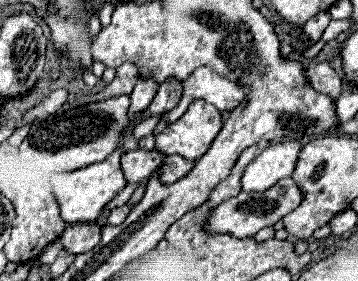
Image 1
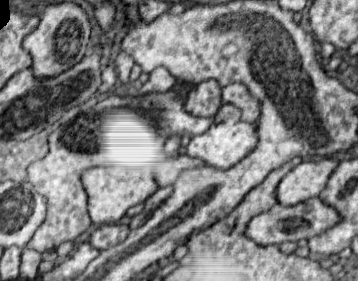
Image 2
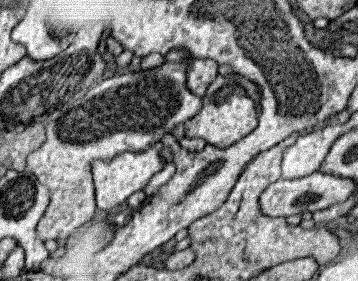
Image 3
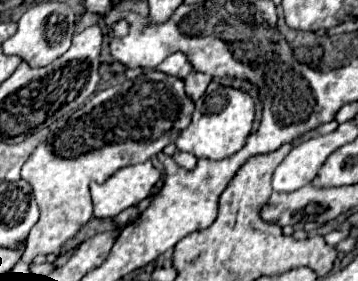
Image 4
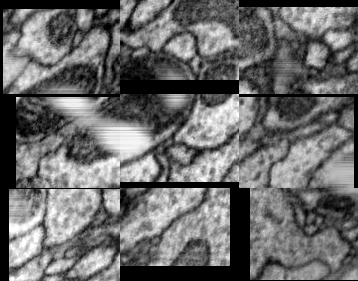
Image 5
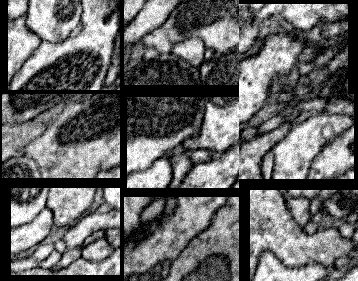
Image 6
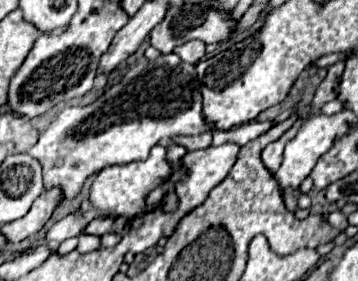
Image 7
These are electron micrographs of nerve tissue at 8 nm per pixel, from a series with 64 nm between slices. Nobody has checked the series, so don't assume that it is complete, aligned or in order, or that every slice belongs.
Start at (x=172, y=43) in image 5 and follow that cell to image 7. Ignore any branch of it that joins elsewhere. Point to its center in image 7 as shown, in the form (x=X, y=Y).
(x=192, y=53)

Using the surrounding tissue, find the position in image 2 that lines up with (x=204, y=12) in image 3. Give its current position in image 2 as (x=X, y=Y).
(x=216, y=31)

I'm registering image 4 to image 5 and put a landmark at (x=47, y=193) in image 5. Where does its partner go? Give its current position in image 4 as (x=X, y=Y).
(x=38, y=191)

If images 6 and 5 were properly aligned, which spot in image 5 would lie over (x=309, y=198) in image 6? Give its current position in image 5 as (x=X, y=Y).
(x=309, y=194)

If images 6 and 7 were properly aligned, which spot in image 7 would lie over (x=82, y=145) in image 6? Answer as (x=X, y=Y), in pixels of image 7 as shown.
(x=82, y=148)

